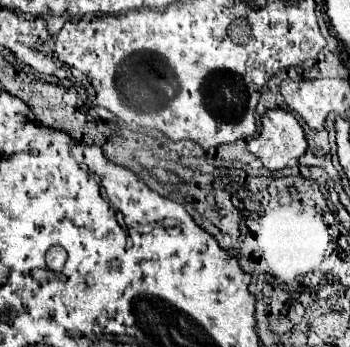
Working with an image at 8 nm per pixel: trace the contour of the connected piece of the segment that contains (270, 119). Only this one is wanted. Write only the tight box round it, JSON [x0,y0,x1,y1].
[248,108,308,170]

